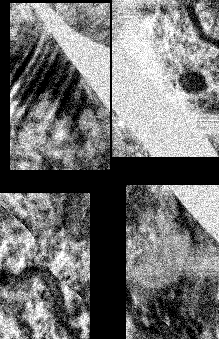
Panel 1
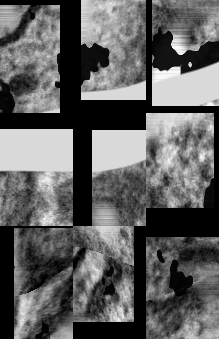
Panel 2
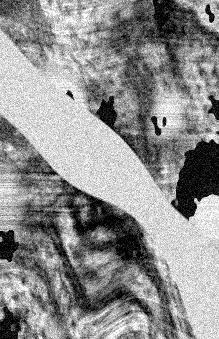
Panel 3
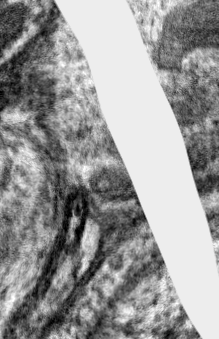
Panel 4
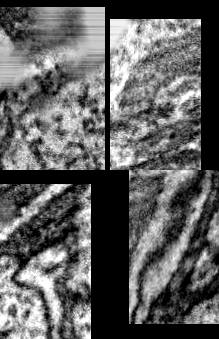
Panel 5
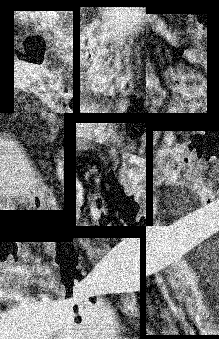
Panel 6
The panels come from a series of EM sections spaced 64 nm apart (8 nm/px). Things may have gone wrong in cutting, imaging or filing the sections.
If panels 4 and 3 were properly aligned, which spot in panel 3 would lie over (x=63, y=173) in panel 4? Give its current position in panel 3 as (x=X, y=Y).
(x=131, y=113)

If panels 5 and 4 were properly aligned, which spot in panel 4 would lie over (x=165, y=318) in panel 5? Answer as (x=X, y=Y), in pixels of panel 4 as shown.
(x=24, y=334)

